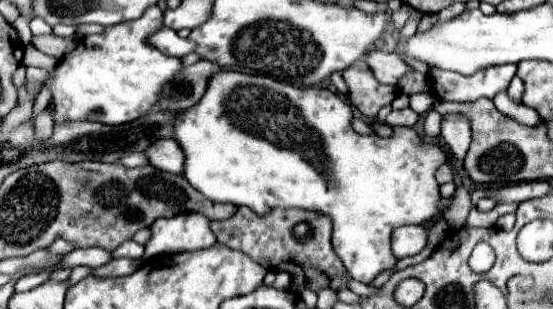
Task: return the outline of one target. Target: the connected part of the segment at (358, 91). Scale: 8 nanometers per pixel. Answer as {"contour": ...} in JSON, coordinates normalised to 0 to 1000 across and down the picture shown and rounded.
{"contour":[[[660,194],[638,201],[638,214],[624,220],[620,252],[631,285],[635,337],[642,337],[653,356],[653,369],[664,382],[678,382],[682,362],[693,343],[707,337],[722,298],[718,278],[685,272],[667,214],[660,207]]]}

